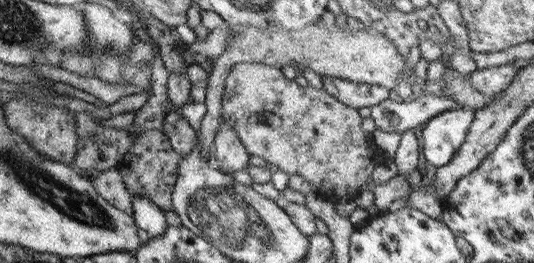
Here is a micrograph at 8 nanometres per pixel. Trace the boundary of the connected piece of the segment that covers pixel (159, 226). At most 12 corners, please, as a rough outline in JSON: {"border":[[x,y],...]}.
{"border":[[131,195],[131,216],[149,238],[167,232],[164,211]]}

